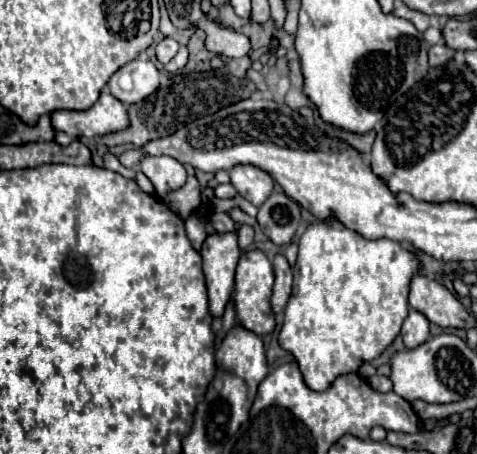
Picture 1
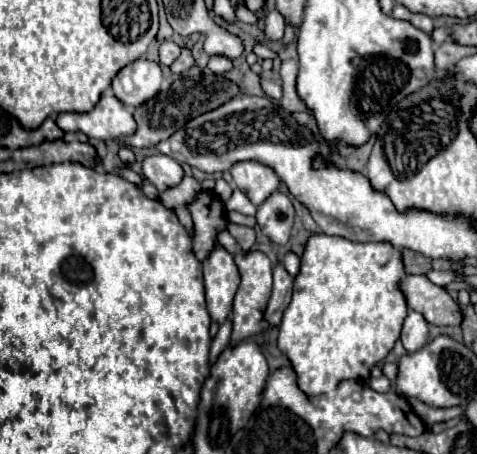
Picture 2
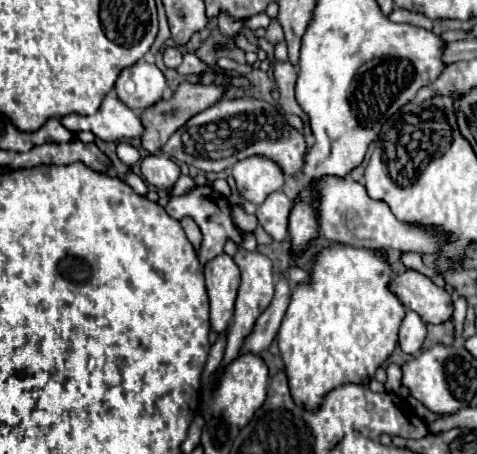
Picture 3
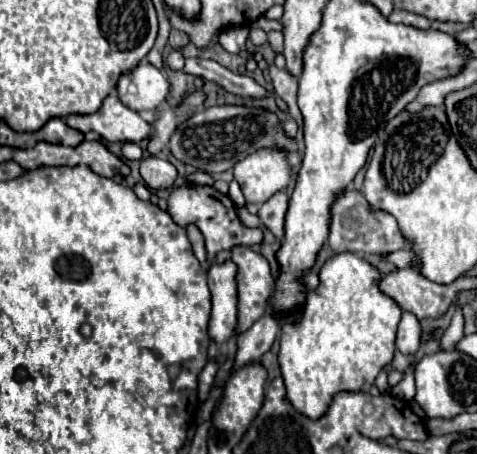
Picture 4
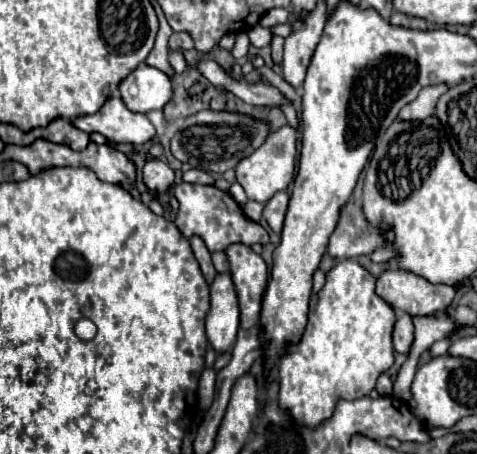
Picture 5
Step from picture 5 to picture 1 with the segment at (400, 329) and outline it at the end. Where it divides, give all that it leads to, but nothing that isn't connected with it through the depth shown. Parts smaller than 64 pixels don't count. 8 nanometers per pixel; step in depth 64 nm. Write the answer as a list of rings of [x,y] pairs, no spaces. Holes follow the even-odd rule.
[[[410,308],[408,318],[404,320],[404,326],[402,326],[402,338],[404,338],[406,348],[416,348],[416,346],[424,344],[424,340],[430,338],[428,318],[422,312]]]

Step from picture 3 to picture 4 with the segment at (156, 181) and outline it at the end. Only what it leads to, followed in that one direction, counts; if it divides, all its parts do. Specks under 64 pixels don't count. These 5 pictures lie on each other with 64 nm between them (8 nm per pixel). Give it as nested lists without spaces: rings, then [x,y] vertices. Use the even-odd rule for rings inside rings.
[[[148,156],[140,162],[140,174],[142,174],[146,186],[152,190],[172,188],[178,178],[176,168],[168,160],[162,160],[156,156]]]

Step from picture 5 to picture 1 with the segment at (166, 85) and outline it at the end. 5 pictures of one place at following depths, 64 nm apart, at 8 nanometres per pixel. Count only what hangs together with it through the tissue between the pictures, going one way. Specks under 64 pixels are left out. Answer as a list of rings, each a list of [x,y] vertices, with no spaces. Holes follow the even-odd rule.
[[[134,58],[132,62],[118,68],[108,80],[110,92],[122,104],[134,104],[156,92],[160,86],[160,72],[150,60]]]

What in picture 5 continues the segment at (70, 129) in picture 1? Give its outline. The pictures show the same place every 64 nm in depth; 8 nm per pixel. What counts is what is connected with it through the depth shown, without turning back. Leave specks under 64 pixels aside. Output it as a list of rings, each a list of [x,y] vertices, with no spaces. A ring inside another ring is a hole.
[[[118,94],[110,96],[104,106],[92,116],[78,116],[72,122],[76,128],[84,132],[100,132],[108,138],[108,142],[128,142],[128,144],[144,144],[156,136],[152,122],[144,114],[130,112]]]

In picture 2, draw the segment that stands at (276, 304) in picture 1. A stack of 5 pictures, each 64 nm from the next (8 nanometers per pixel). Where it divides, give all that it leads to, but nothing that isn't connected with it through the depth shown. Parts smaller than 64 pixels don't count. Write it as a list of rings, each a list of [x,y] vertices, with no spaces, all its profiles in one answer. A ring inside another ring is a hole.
[[[278,262],[274,266],[274,288],[272,288],[272,296],[266,310],[266,320],[270,322],[270,326],[280,324],[282,314],[286,306],[290,304],[290,298],[292,298],[292,276],[286,272],[284,264]]]

